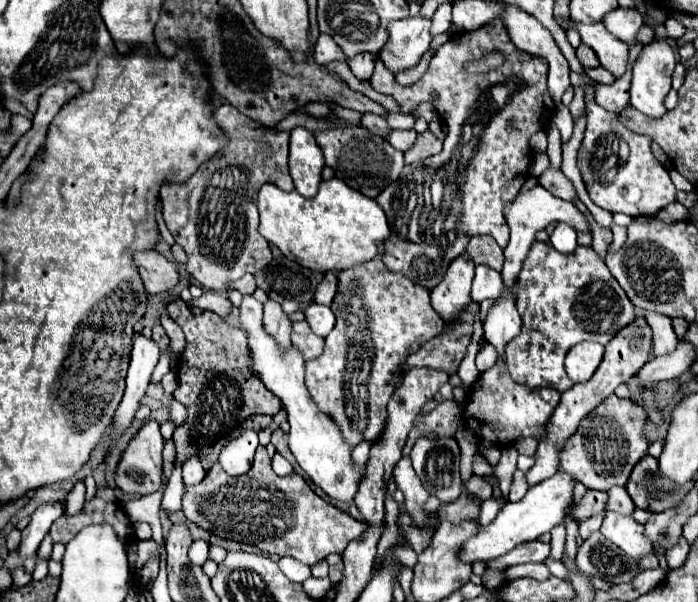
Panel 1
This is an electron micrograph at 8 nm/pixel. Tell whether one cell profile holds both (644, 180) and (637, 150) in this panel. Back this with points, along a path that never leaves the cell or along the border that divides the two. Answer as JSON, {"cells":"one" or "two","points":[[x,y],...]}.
{"cells":"one","points":[[644,165]]}

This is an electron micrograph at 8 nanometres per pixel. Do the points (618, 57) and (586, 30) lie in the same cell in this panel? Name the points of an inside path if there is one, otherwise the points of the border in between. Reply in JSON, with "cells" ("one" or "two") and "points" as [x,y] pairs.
{"cells":"one","points":[[604,40]]}

